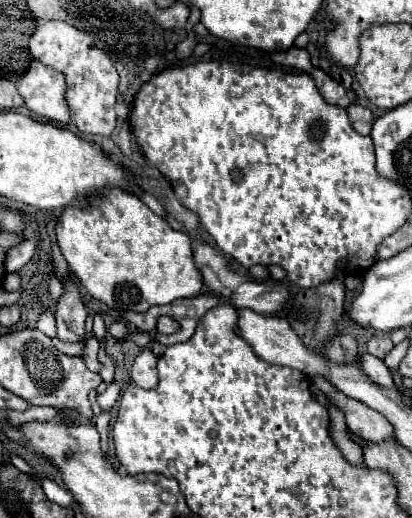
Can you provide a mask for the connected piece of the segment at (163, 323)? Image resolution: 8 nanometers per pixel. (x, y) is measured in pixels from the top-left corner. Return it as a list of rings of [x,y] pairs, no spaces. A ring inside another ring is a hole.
[[[161,316],[161,318],[157,320],[157,332],[161,332],[161,334],[173,334],[173,332],[177,332],[177,330],[179,330],[177,320],[173,320],[173,318],[169,318],[169,316]]]

